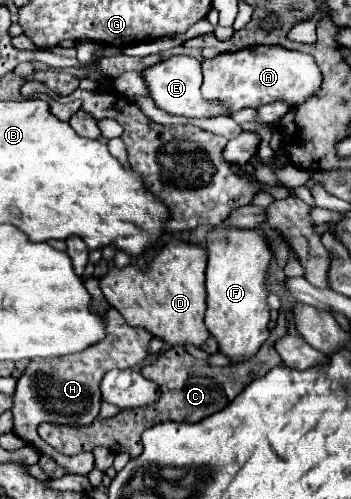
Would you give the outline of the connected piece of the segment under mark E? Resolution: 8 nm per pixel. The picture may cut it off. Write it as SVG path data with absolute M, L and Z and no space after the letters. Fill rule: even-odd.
M173 56L165 62L155 64L153 68L141 72L143 78L147 80L149 92L153 102L157 104L157 108L169 112L169 114L177 114L177 116L187 116L187 118L215 118L215 116L229 116L233 118L237 124L245 124L245 122L255 122L257 112L253 108L247 110L239 110L239 112L227 112L219 102L211 102L205 100L201 96L201 82L203 82L203 74L201 74L201 62L189 56Z

